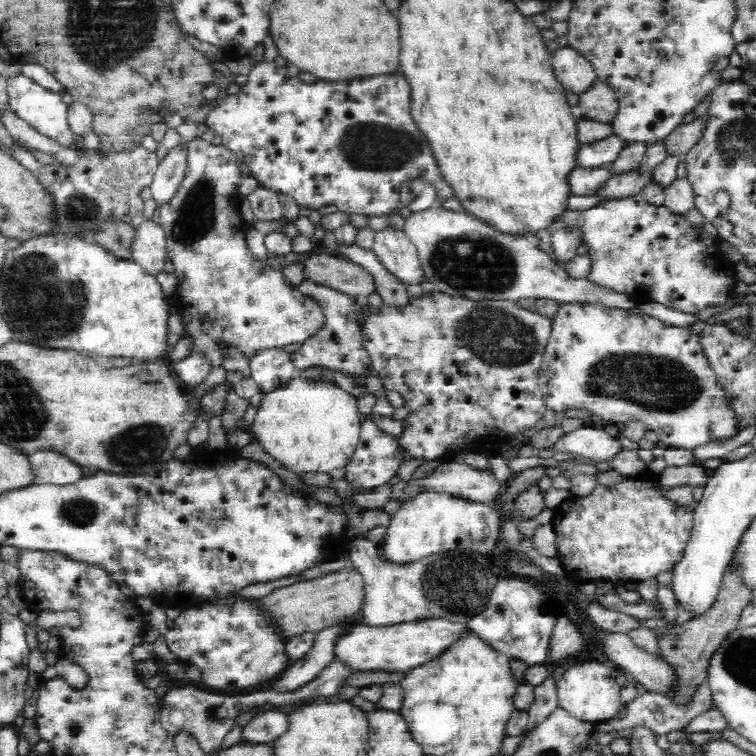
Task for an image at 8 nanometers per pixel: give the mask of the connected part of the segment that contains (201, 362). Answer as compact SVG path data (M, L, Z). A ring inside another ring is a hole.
M192 350L185 358L173 363L173 372L179 383L195 387L199 385L210 370L213 364L203 350Z

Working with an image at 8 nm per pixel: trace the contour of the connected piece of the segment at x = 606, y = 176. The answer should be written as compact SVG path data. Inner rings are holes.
M614 164L600 167L576 167L570 173L571 194L576 196L594 196L603 190L607 182L616 175Z

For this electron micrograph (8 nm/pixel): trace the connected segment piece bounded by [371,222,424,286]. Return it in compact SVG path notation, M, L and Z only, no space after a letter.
M392 224L374 231L371 246L378 260L388 272L397 276L406 286L418 284L424 277L415 246L408 240L402 226Z

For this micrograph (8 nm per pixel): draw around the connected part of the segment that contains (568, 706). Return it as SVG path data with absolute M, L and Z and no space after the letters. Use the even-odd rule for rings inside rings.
M597 660L581 661L569 667L557 681L559 707L572 716L595 724L609 721L622 706L620 684L616 682L617 668L608 667Z

